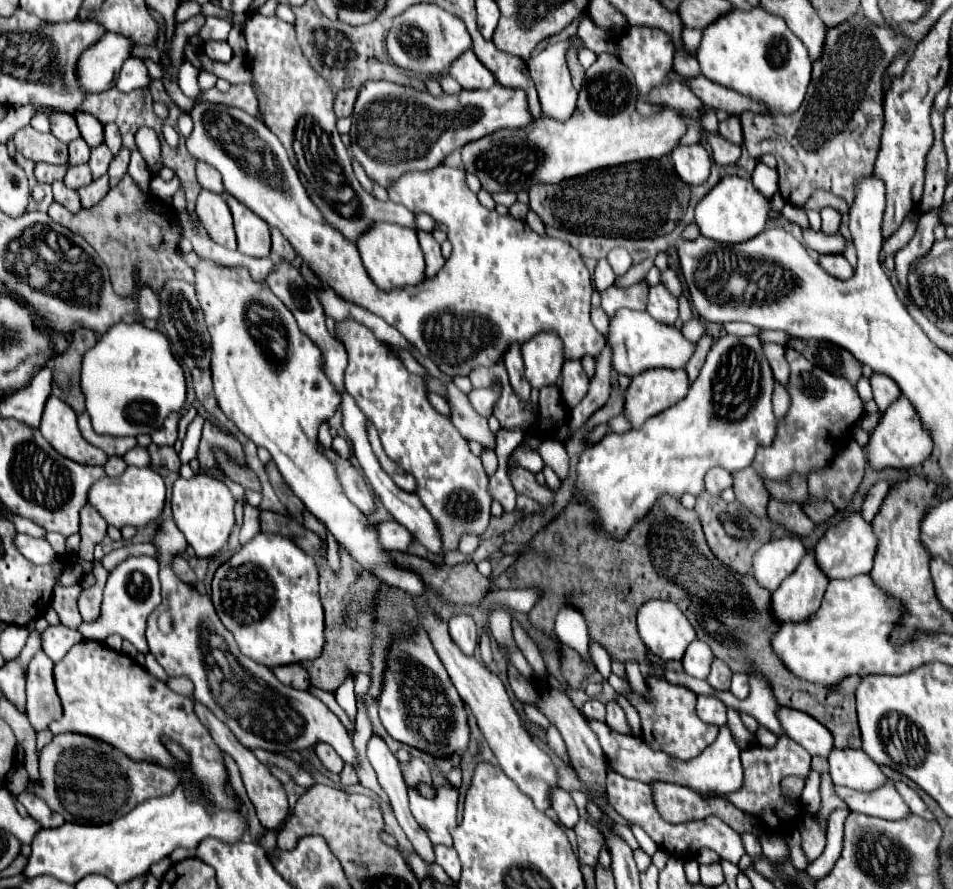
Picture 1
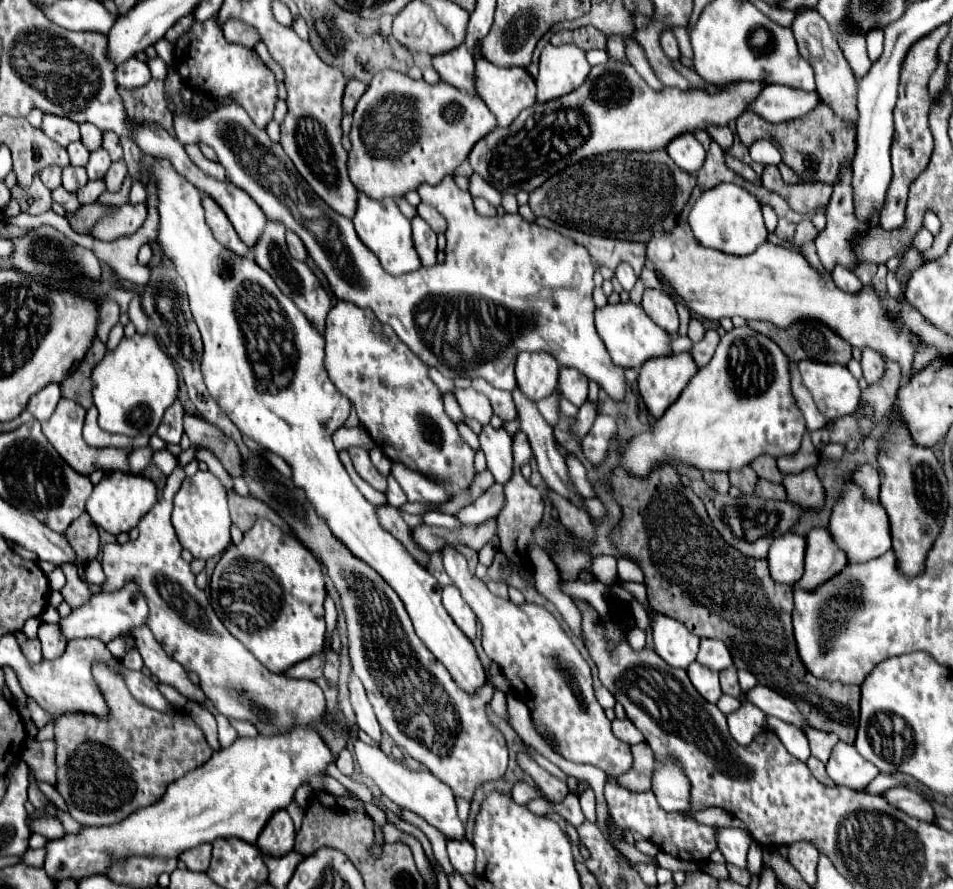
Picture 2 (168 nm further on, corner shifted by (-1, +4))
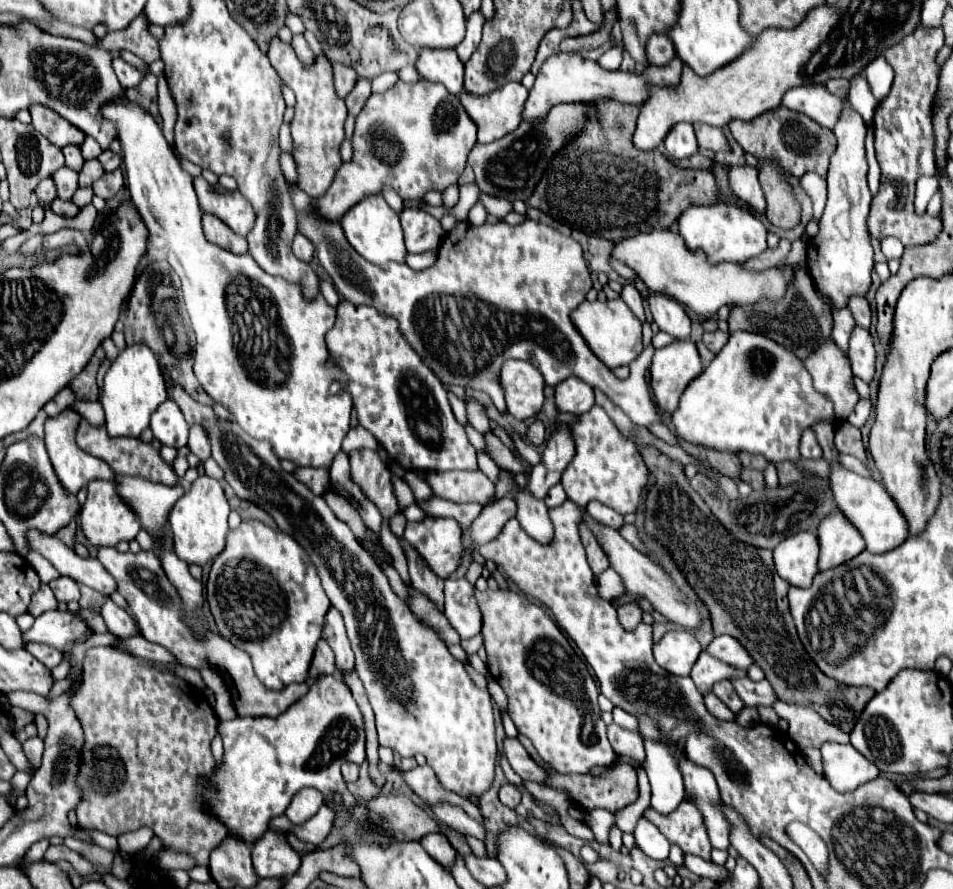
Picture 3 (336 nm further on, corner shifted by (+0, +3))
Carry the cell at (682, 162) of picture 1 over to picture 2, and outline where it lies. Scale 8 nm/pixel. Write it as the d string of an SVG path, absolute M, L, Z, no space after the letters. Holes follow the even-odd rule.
M683 133L675 137L667 147L669 157L687 173L697 173L705 161L703 145L693 137L693 133Z

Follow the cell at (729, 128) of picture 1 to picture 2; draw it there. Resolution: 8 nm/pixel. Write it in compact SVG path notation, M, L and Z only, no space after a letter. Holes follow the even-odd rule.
M711 125L711 127L707 127L705 131L709 133L709 137L711 137L713 141L719 143L719 147L721 147L723 151L729 151L729 149L731 149L731 145L733 145L733 133L731 133L729 127Z

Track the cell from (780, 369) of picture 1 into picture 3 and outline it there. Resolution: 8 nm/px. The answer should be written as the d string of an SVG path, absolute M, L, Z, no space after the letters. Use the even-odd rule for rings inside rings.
M818 420L812 426L818 444L822 446L824 452L824 460L830 464L830 476L828 476L828 484L834 496L834 502L838 506L838 510L848 518L848 522L858 528L858 532L862 534L864 542L866 542L866 550L874 552L874 554L882 554L888 550L894 550L896 546L900 546L902 540L908 538L908 524L904 520L904 516L900 514L898 506L894 504L894 500L890 498L890 494L884 490L882 482L874 480L874 478L862 478L850 470L846 470L840 462L838 456L840 452L834 446L834 422L832 420Z

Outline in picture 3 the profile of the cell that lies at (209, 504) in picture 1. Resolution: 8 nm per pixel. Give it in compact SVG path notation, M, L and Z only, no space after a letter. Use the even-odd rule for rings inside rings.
M198 476L168 514L176 556L188 564L198 564L198 566L204 566L206 562L214 560L224 550L224 542L228 534L228 522L226 522L228 514L230 514L230 506L226 502L220 482L210 476Z

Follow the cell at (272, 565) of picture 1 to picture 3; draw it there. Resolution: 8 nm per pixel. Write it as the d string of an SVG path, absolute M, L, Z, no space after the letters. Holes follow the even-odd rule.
M244 520L236 530L228 532L226 548L214 560L208 586L208 604L218 632L234 646L252 656L258 678L272 690L282 690L292 682L304 682L316 642L322 638L326 610L332 606L320 584L320 576L310 556L288 534L276 532L260 520Z

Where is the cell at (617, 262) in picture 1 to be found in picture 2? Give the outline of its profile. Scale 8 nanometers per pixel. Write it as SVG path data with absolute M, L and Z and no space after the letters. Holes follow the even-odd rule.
M621 263L621 265L617 267L615 277L617 277L617 281L621 283L621 287L623 287L625 291L631 291L633 285L635 285L635 281L637 281L637 275L633 273L633 269L631 269L627 263Z

